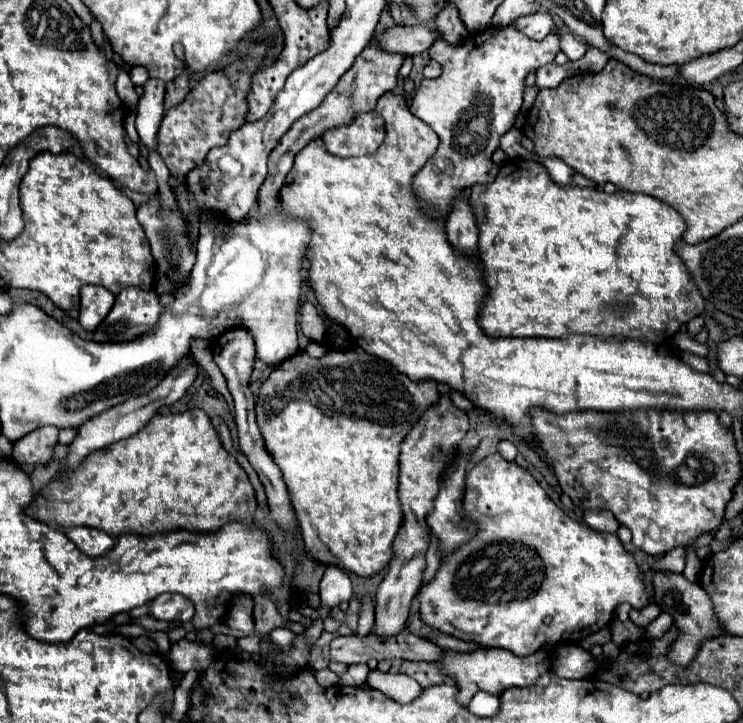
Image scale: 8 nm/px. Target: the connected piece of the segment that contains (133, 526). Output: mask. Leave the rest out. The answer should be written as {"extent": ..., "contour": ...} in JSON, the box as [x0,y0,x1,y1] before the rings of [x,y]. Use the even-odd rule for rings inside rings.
{"extent":[28,408,256,536],"contour":[[[194,408],[194,410],[186,410],[186,412],[178,412],[178,414],[156,414],[138,434],[134,434],[134,436],[122,440],[122,442],[110,444],[108,448],[92,452],[92,456],[88,456],[84,460],[84,464],[74,474],[68,476],[68,484],[66,484],[66,480],[56,480],[54,478],[48,484],[48,488],[32,502],[32,506],[28,508],[28,514],[42,520],[42,522],[54,524],[54,526],[92,526],[92,528],[100,528],[100,530],[108,532],[110,536],[120,536],[124,532],[156,534],[156,532],[170,532],[170,530],[176,530],[176,528],[186,528],[186,530],[192,530],[192,532],[216,532],[218,528],[222,528],[224,524],[228,524],[232,520],[242,520],[242,522],[246,520],[250,524],[252,518],[254,518],[254,510],[256,510],[256,494],[254,494],[254,488],[248,480],[248,474],[242,470],[238,460],[232,454],[226,452],[226,448],[222,446],[220,436],[216,436],[216,430],[210,424],[210,418],[206,416],[206,412],[200,410],[200,408]]]}

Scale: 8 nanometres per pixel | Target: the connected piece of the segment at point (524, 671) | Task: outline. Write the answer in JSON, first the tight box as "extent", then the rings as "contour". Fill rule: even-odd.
{"extent":[440,648,552,706],"contour":[[[478,648],[472,654],[458,654],[458,652],[448,650],[446,658],[440,662],[440,666],[446,670],[446,674],[450,678],[456,680],[456,686],[460,690],[458,692],[458,702],[462,706],[466,706],[470,702],[470,698],[478,690],[484,690],[488,694],[500,696],[508,688],[532,686],[540,678],[540,674],[550,670],[550,662],[548,660],[552,660],[552,658],[550,658],[550,654],[546,650],[538,650],[532,656],[520,658],[520,656],[514,656],[512,652],[508,652],[504,648]]]}

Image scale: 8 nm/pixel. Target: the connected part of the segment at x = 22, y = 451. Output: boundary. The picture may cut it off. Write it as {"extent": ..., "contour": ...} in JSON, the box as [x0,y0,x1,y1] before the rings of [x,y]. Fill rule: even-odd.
{"extent":[14,426,58,464],"contour":[[[44,426],[14,442],[14,462],[46,464],[52,458],[52,448],[58,442],[58,428]]]}

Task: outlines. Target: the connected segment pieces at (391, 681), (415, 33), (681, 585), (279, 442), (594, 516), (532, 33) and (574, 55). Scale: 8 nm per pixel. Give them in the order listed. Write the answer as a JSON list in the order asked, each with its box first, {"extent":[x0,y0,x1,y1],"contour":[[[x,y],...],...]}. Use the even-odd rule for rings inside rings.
[{"extent":[368,670,422,702],"contour":[[[374,670],[368,676],[368,684],[396,702],[412,702],[422,692],[422,686],[406,674],[390,674]]]},{"extent":[378,24,440,56],"contour":[[[414,24],[414,26],[386,28],[378,38],[380,38],[380,46],[388,52],[402,52],[408,56],[416,56],[428,50],[430,44],[436,42],[436,38],[440,40],[440,34],[422,24]]]},{"extent":[654,572,726,666],"contour":[[[656,572],[654,576],[654,598],[658,606],[662,604],[662,612],[668,612],[674,618],[674,626],[678,628],[678,638],[672,642],[672,648],[668,650],[668,658],[676,666],[688,666],[696,658],[698,648],[706,638],[716,638],[726,634],[726,628],[714,614],[712,600],[708,592],[696,582],[690,582],[684,578],[684,574],[674,574],[674,572]]]},{"extent":[256,348,440,576],"contour":[[[362,348],[330,350],[320,360],[310,358],[306,352],[298,352],[278,364],[262,384],[256,416],[266,450],[284,474],[306,548],[314,554],[320,544],[326,544],[336,558],[322,562],[334,562],[356,576],[374,576],[390,564],[394,558],[392,544],[402,526],[398,498],[400,444],[412,430],[412,420],[416,424],[426,408],[436,404],[438,398],[440,392],[436,382],[426,380],[414,384],[408,376],[396,372],[384,360],[370,356]]]},{"extent":[584,510,620,532],"contour":[[[588,510],[584,512],[584,522],[600,532],[616,532],[620,528],[618,520],[608,510]]]},{"extent":[516,12,554,40],"contour":[[[534,12],[534,14],[528,14],[528,16],[520,16],[516,20],[516,26],[528,38],[544,40],[552,32],[554,20],[552,20],[552,16],[548,12]]]},{"extent":[560,34,588,60],"contour":[[[566,34],[566,36],[560,38],[560,48],[562,48],[562,52],[564,52],[570,60],[578,60],[578,58],[584,56],[584,52],[586,52],[588,46],[586,46],[584,42],[580,42],[578,38],[574,38],[572,34]]]}]

